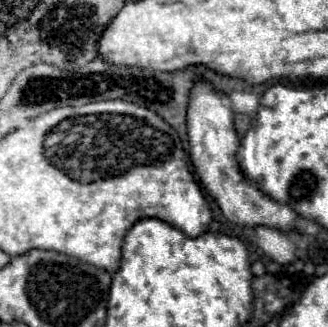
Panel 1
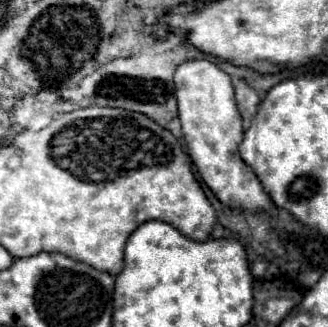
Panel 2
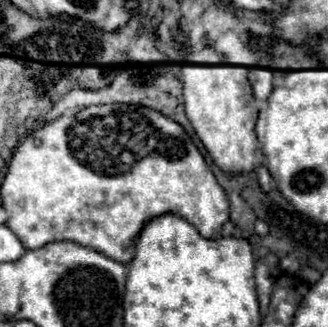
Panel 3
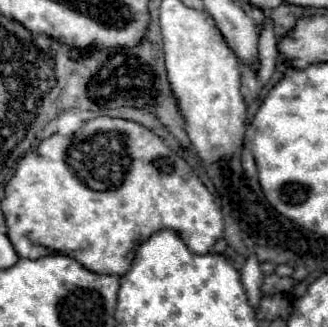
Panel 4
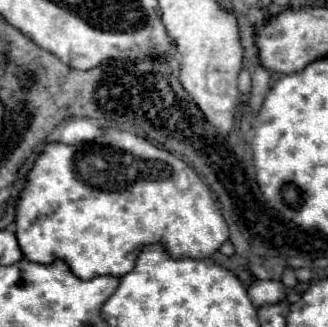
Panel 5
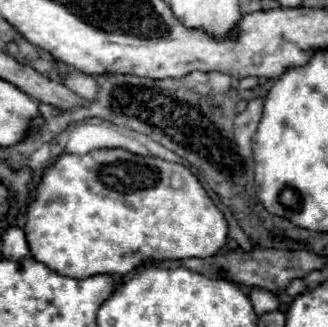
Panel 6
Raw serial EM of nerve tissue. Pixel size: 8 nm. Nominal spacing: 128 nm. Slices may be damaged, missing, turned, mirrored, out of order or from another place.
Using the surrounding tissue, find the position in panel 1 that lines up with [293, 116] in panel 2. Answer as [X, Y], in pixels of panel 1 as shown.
[293, 116]

